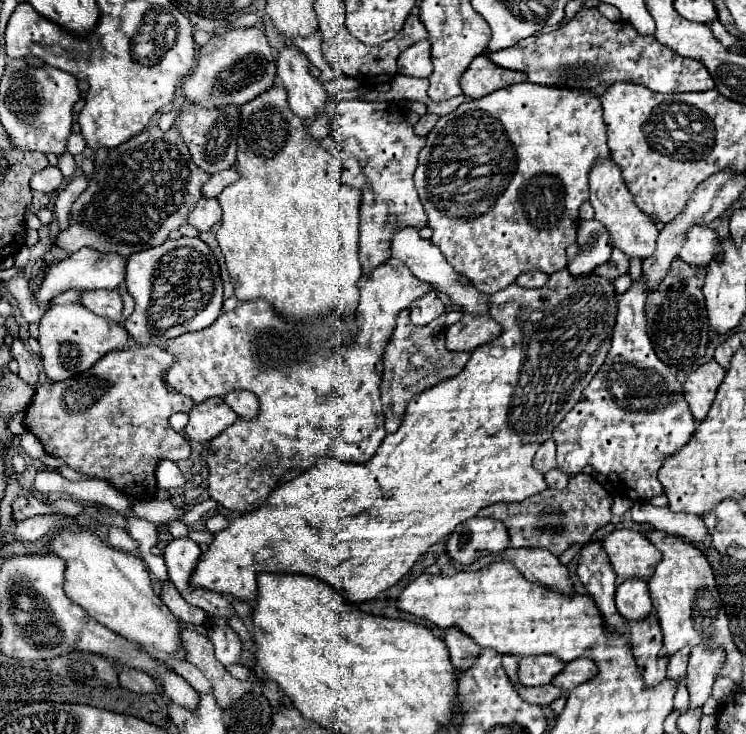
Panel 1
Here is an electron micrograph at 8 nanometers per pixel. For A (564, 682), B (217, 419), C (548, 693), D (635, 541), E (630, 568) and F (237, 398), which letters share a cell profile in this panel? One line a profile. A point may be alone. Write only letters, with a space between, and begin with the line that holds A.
A
B
C
D E
F

